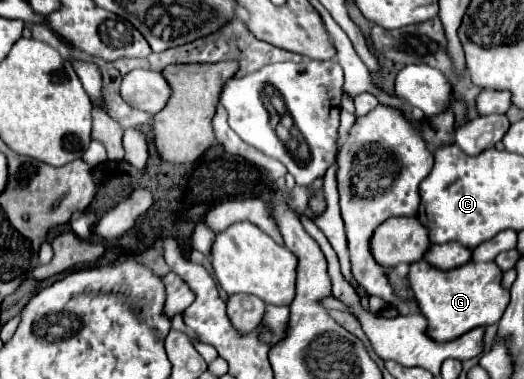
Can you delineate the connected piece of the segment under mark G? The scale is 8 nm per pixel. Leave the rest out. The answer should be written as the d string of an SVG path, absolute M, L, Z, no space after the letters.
M420 259L410 265L408 283L420 305L420 313L428 319L428 335L436 341L450 341L474 327L498 323L508 305L508 289L502 287L502 271L494 261L470 261L444 271Z

